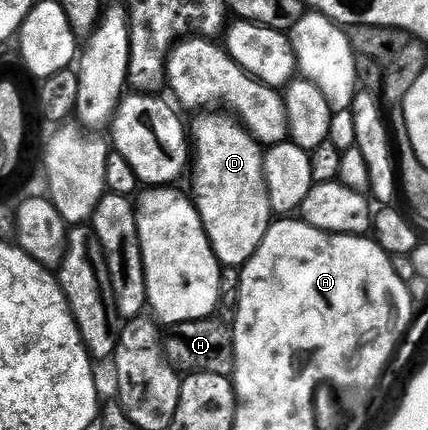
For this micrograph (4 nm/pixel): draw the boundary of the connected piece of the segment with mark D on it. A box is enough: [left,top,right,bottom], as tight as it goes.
[191,110,275,268]

